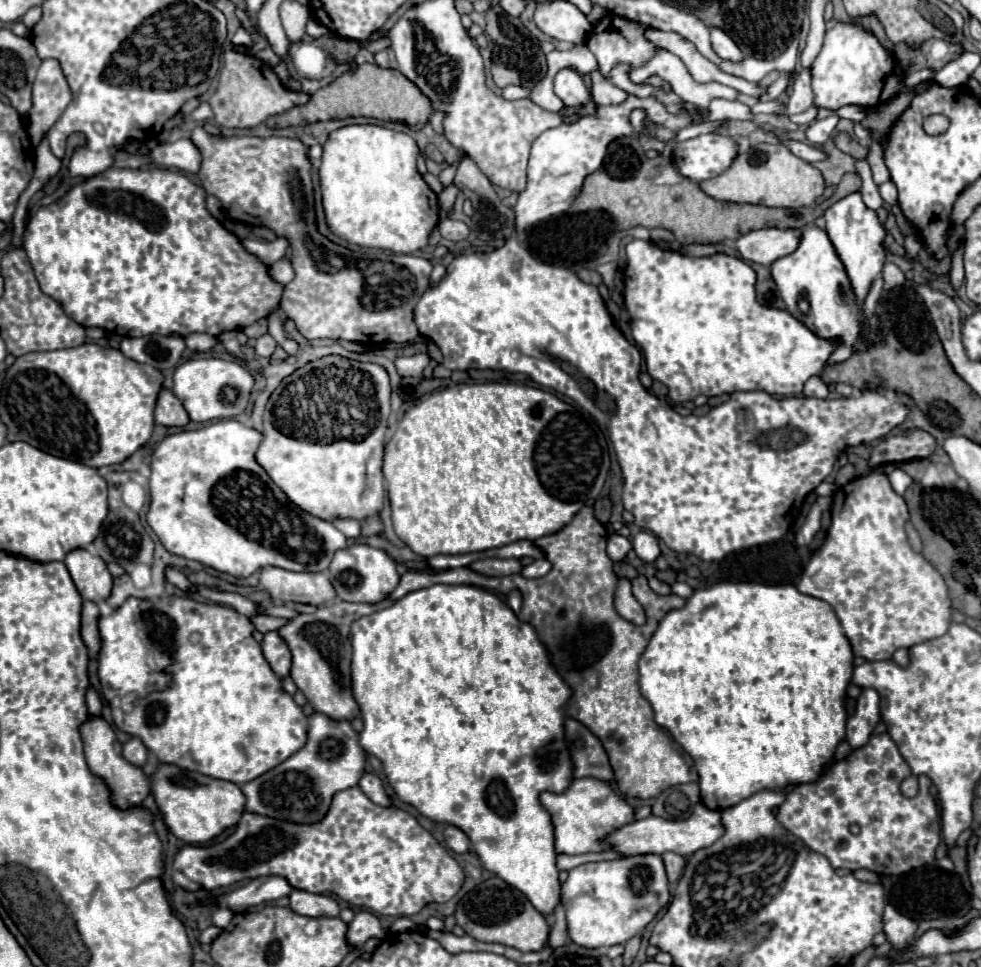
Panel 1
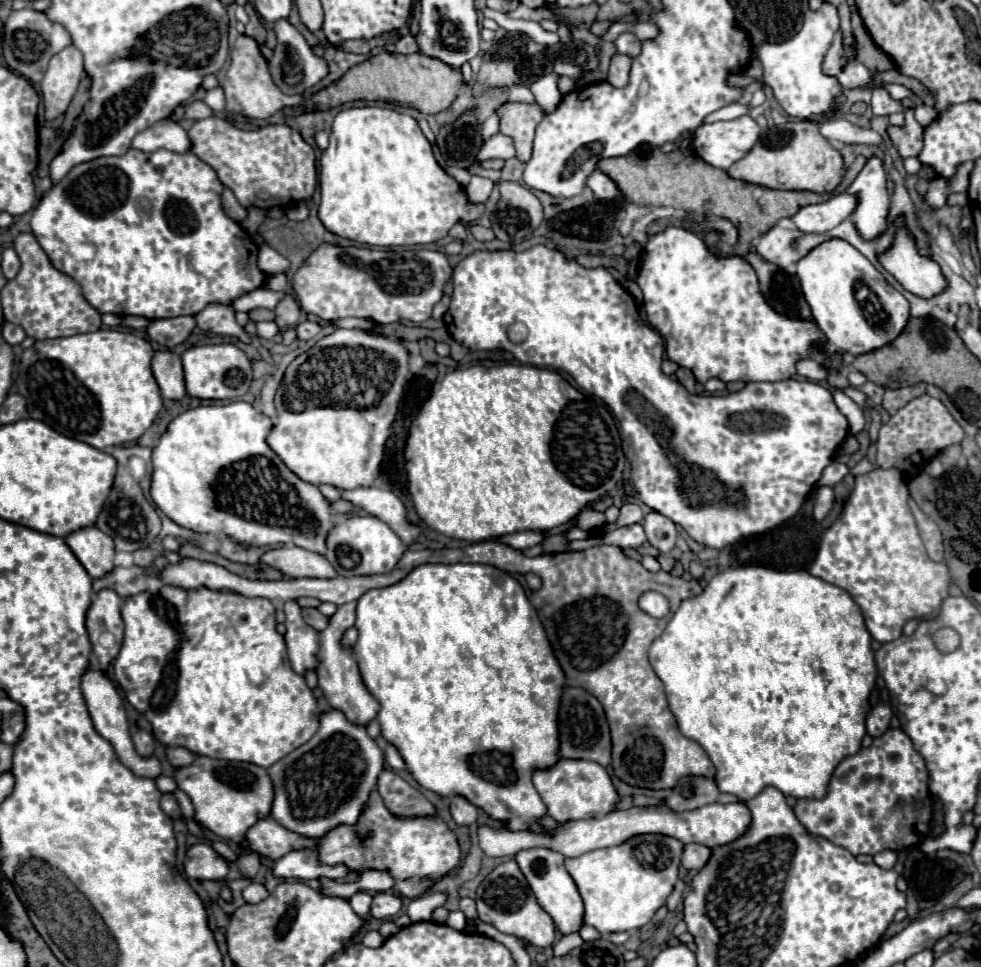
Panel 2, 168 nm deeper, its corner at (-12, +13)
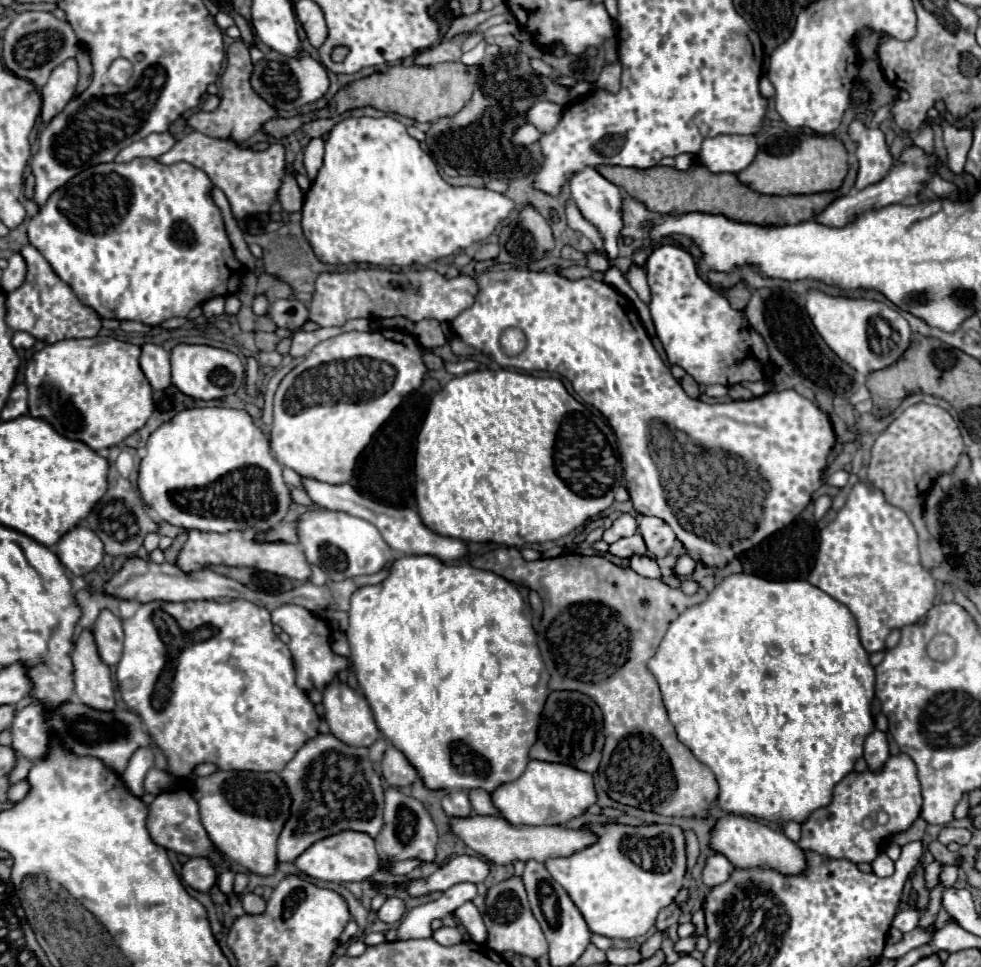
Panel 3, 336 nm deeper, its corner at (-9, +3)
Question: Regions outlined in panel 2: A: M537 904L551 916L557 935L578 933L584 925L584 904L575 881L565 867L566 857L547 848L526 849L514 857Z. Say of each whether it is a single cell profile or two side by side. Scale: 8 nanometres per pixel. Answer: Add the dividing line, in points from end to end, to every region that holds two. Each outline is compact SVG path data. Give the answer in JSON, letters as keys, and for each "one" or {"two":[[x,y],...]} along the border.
{"A":"one"}

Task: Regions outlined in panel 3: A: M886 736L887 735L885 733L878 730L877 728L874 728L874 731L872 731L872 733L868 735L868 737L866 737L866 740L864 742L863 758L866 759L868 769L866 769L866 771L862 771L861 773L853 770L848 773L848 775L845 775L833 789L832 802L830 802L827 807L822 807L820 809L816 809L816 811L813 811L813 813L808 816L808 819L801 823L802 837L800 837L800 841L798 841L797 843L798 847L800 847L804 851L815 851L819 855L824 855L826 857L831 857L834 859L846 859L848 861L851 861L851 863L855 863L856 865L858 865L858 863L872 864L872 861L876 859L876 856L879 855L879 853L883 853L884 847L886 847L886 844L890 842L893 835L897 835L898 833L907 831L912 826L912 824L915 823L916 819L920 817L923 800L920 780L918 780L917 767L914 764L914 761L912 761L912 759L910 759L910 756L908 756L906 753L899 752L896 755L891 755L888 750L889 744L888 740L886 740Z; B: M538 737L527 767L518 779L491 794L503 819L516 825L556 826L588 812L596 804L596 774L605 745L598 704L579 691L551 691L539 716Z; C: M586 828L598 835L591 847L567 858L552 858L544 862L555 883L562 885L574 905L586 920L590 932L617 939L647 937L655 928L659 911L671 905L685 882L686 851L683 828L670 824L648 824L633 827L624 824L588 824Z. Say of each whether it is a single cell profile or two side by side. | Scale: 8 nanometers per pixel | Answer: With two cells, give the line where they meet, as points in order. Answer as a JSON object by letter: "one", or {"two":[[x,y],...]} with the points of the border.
{"A":{"two":[[890,754],[878,770],[868,768]]},"B":{"two":[[531,759],[536,758],[548,762],[559,762],[575,766],[580,770],[595,775]]},"C":"one"}

